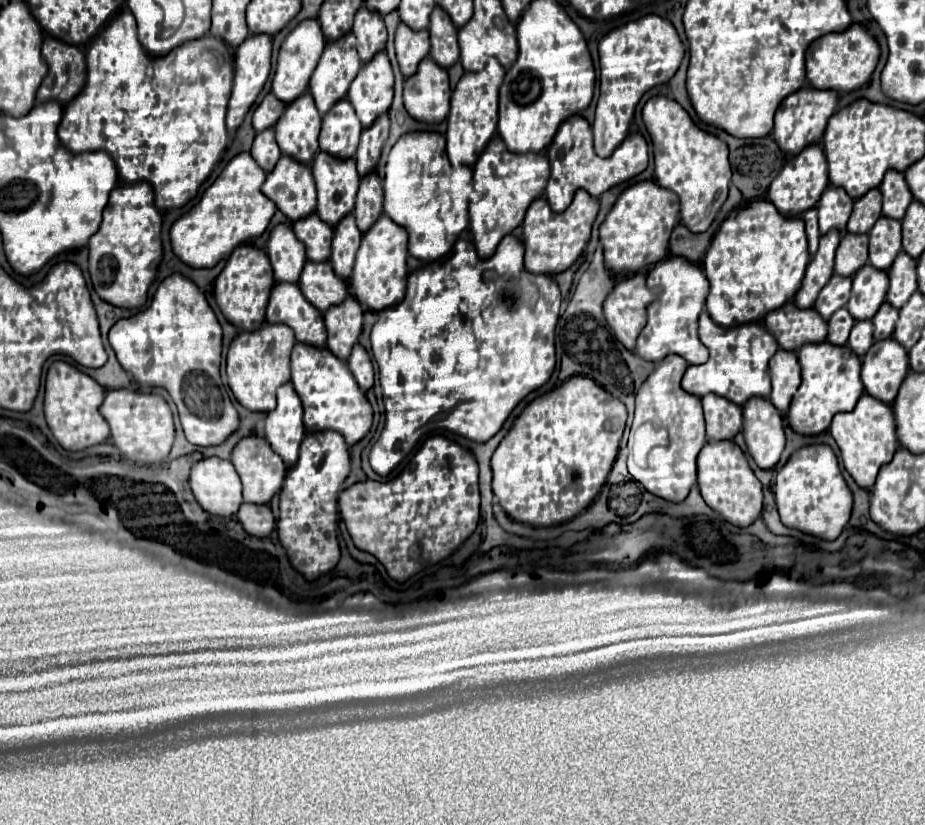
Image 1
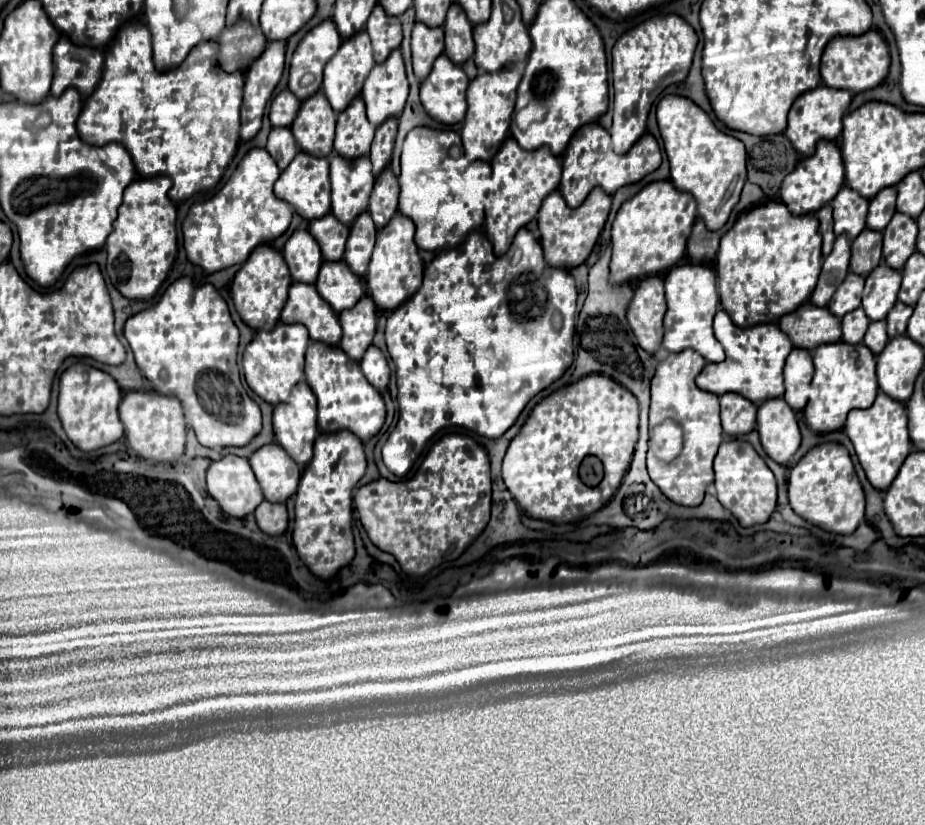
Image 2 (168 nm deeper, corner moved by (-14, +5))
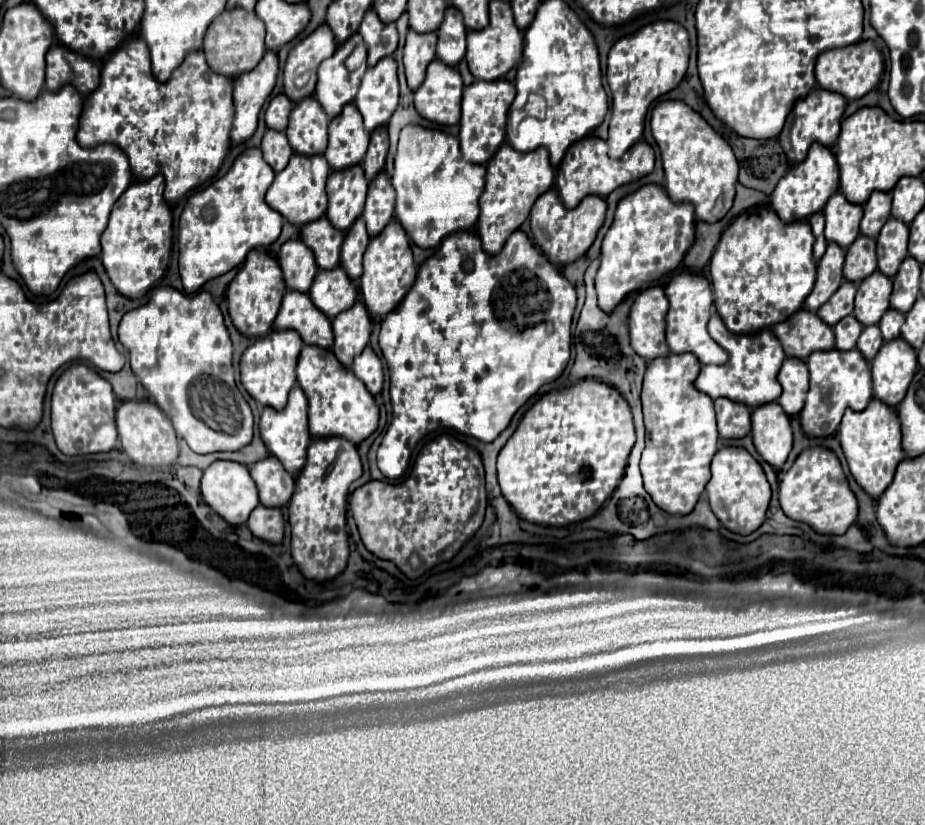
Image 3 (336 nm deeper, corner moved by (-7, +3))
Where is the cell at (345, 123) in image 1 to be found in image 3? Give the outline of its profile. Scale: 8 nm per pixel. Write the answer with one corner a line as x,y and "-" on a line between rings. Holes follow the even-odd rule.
349,103
341,115
329,123
329,147
325,151
325,159
335,171
347,169
365,157
367,145
369,133
363,127
361,113
353,103

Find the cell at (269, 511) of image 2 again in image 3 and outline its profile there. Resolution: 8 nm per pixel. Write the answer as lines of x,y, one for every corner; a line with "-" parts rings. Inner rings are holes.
257,505
247,521
251,533
269,543
281,543
285,535
285,521
281,509
271,509
265,505

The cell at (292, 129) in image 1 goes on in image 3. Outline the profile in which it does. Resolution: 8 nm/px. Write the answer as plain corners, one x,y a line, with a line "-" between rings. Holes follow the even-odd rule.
315,97
299,101
289,115
289,127
285,131
289,145
301,155
321,155
327,149
327,125
329,117

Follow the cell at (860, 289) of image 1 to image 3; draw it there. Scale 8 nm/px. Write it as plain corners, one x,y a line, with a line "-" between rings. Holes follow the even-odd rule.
881,271
871,273
867,279
861,281
855,297
855,317
863,325
877,325
883,313
889,309
889,295
891,295
891,279
885,277

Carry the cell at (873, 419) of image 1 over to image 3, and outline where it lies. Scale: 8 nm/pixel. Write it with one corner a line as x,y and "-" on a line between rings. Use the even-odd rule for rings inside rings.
871,399
867,409
863,409
863,411
847,409
843,415
843,421
839,425
837,439
841,441
849,471
855,477
855,481
873,499
879,499
881,493
893,481
899,461
905,459
905,451
901,447
901,425
899,425
897,411
879,399

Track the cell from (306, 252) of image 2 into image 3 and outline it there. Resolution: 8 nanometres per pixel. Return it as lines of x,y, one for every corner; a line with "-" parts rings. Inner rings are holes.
289,239
279,251
279,265
285,283
293,291
307,293
313,277
317,275
317,263
313,261
313,251
301,239

